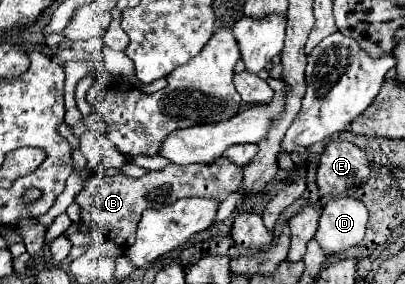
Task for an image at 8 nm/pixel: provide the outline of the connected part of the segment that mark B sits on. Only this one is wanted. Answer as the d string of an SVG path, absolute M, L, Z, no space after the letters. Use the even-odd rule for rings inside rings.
M217 158L211 164L191 164L191 166L175 166L169 164L163 170L151 170L141 178L127 176L105 176L91 174L85 188L79 192L75 202L81 206L81 220L91 224L91 230L101 232L105 238L113 240L117 246L127 248L135 242L135 232L141 214L147 208L163 208L175 204L185 196L215 196L219 200L227 198L231 192L239 188L243 180L241 166L227 162L227 158Z

